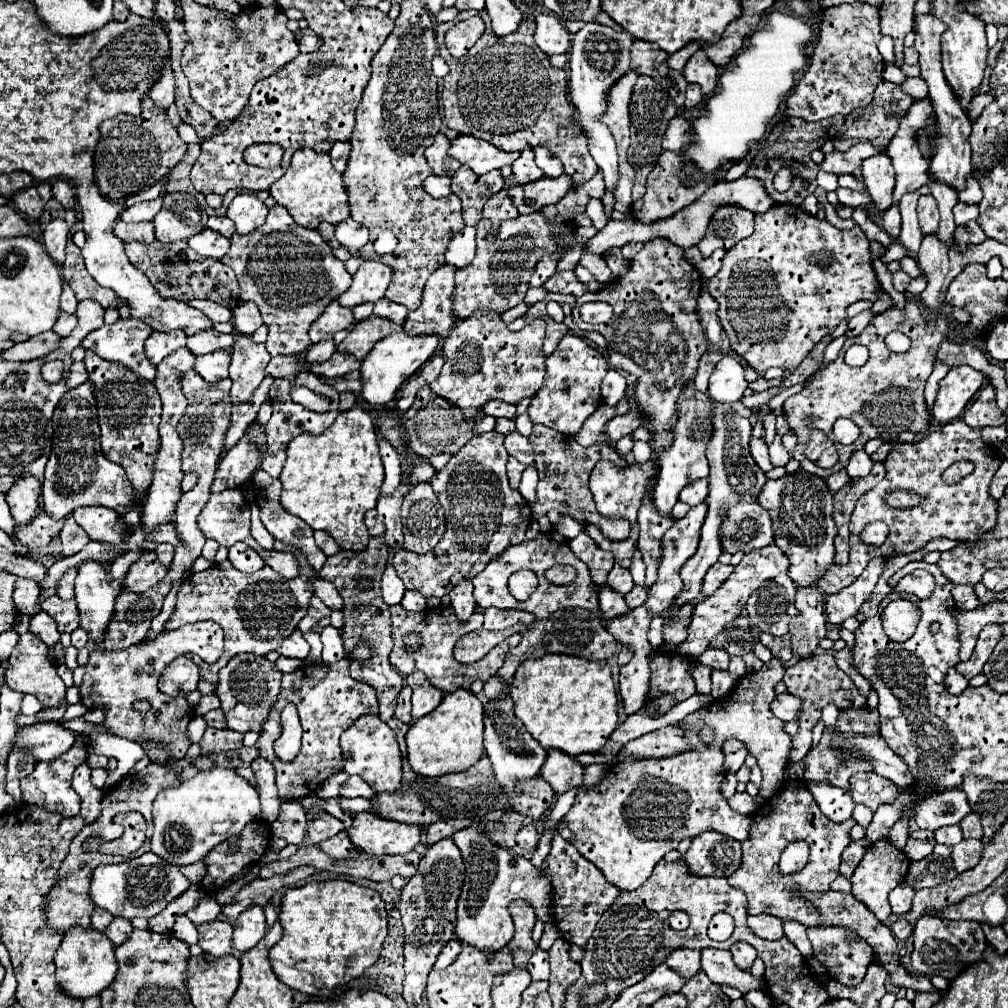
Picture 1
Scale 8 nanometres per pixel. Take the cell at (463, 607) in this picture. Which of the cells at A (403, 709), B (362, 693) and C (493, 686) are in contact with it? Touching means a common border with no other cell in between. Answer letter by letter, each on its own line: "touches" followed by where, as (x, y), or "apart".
A: apart
B: apart
C: apart

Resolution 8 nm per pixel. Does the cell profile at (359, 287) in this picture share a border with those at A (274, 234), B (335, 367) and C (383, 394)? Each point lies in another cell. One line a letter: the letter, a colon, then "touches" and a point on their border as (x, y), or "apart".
A: touches (347, 289)
B: apart
C: apart

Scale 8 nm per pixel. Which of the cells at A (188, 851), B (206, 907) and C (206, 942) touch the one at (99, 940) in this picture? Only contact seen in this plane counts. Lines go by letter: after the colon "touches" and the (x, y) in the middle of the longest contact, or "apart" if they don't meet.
A: apart
B: apart
C: apart

